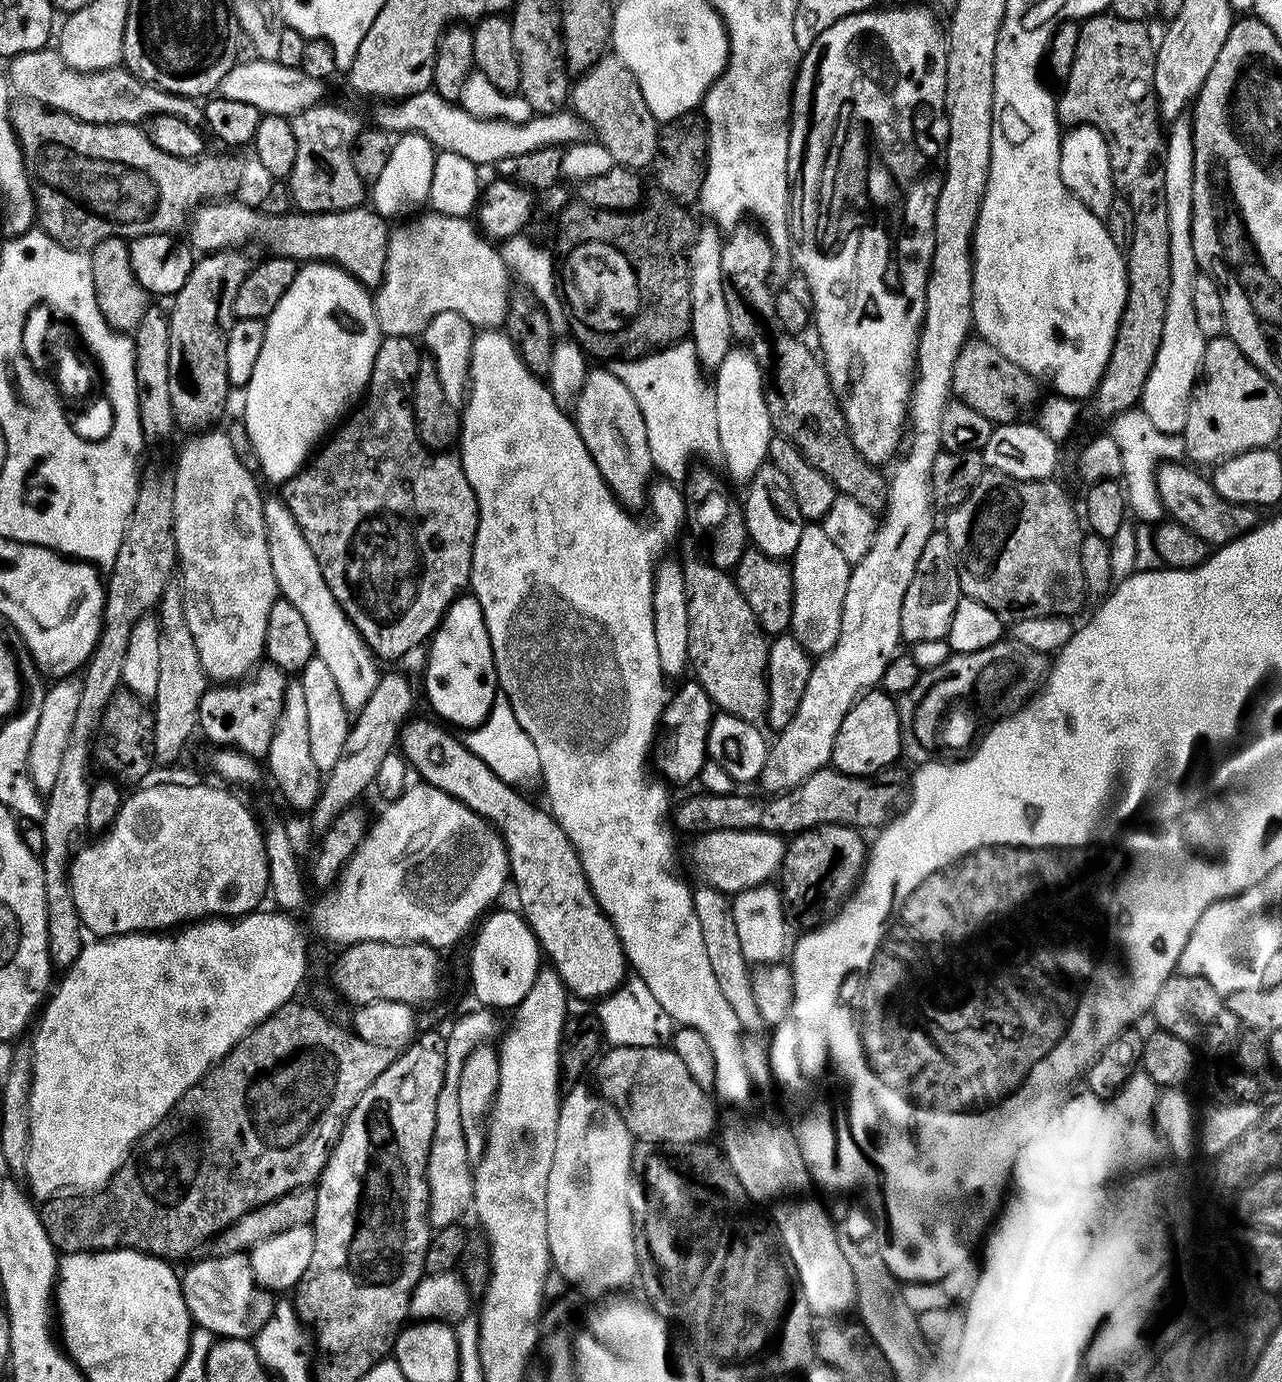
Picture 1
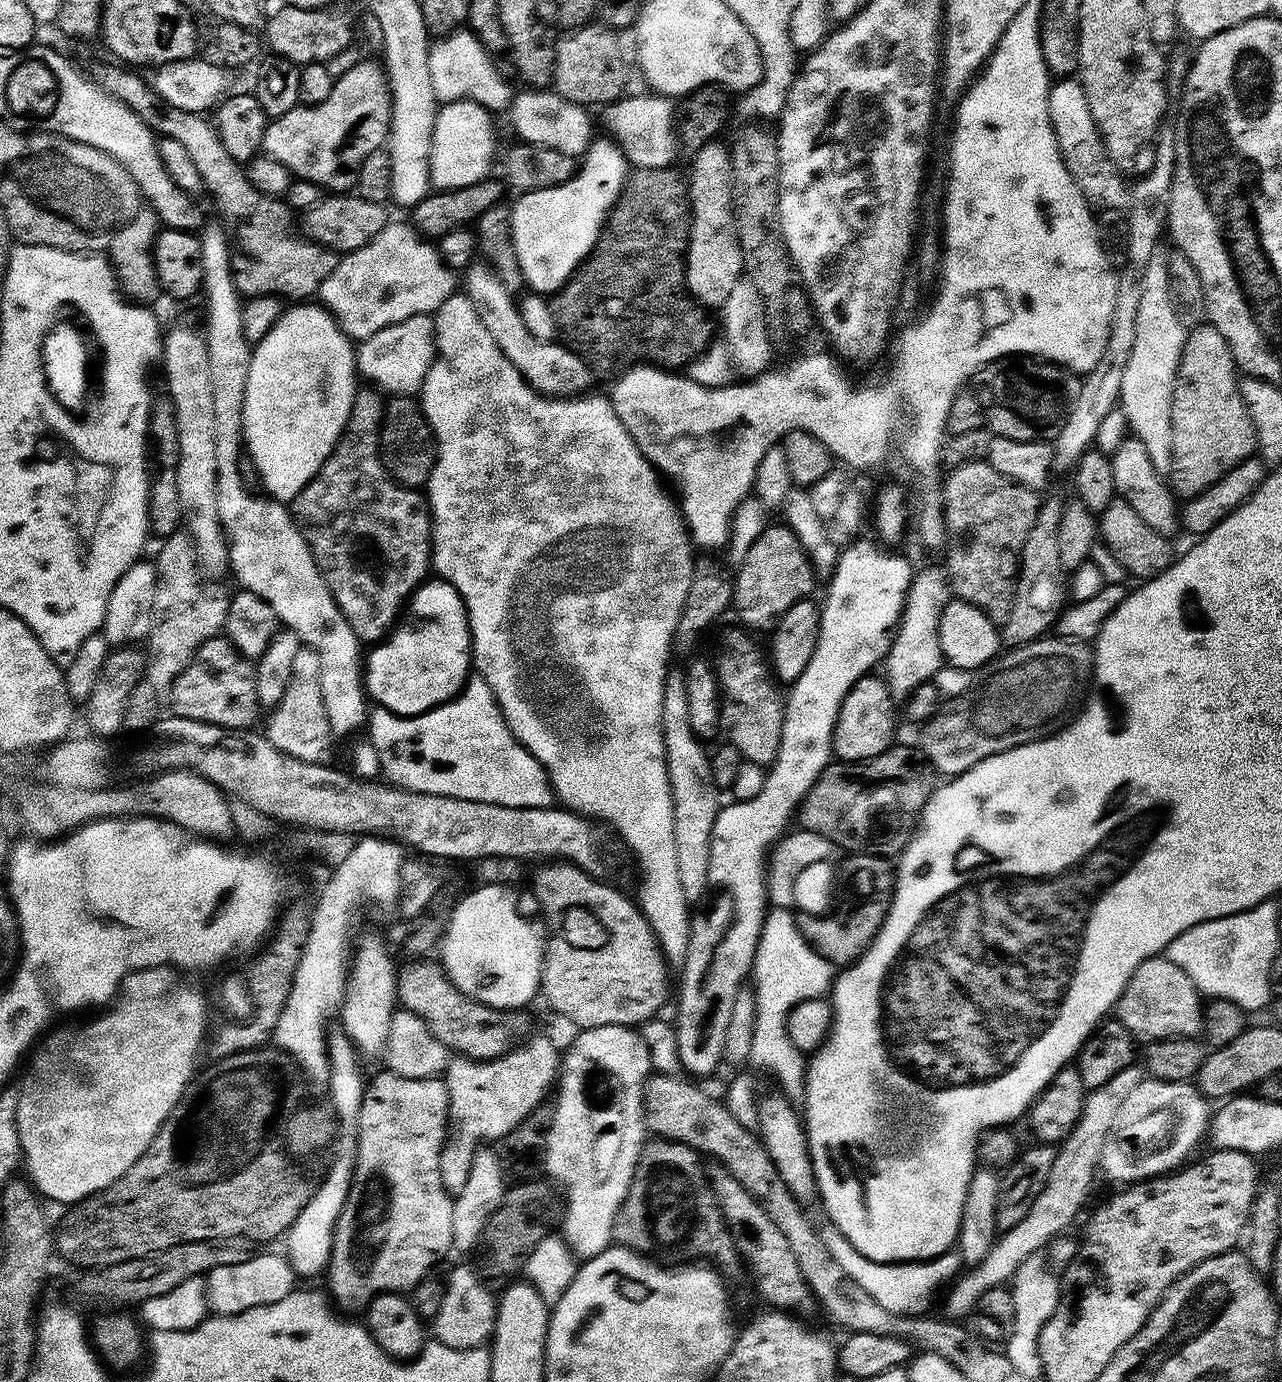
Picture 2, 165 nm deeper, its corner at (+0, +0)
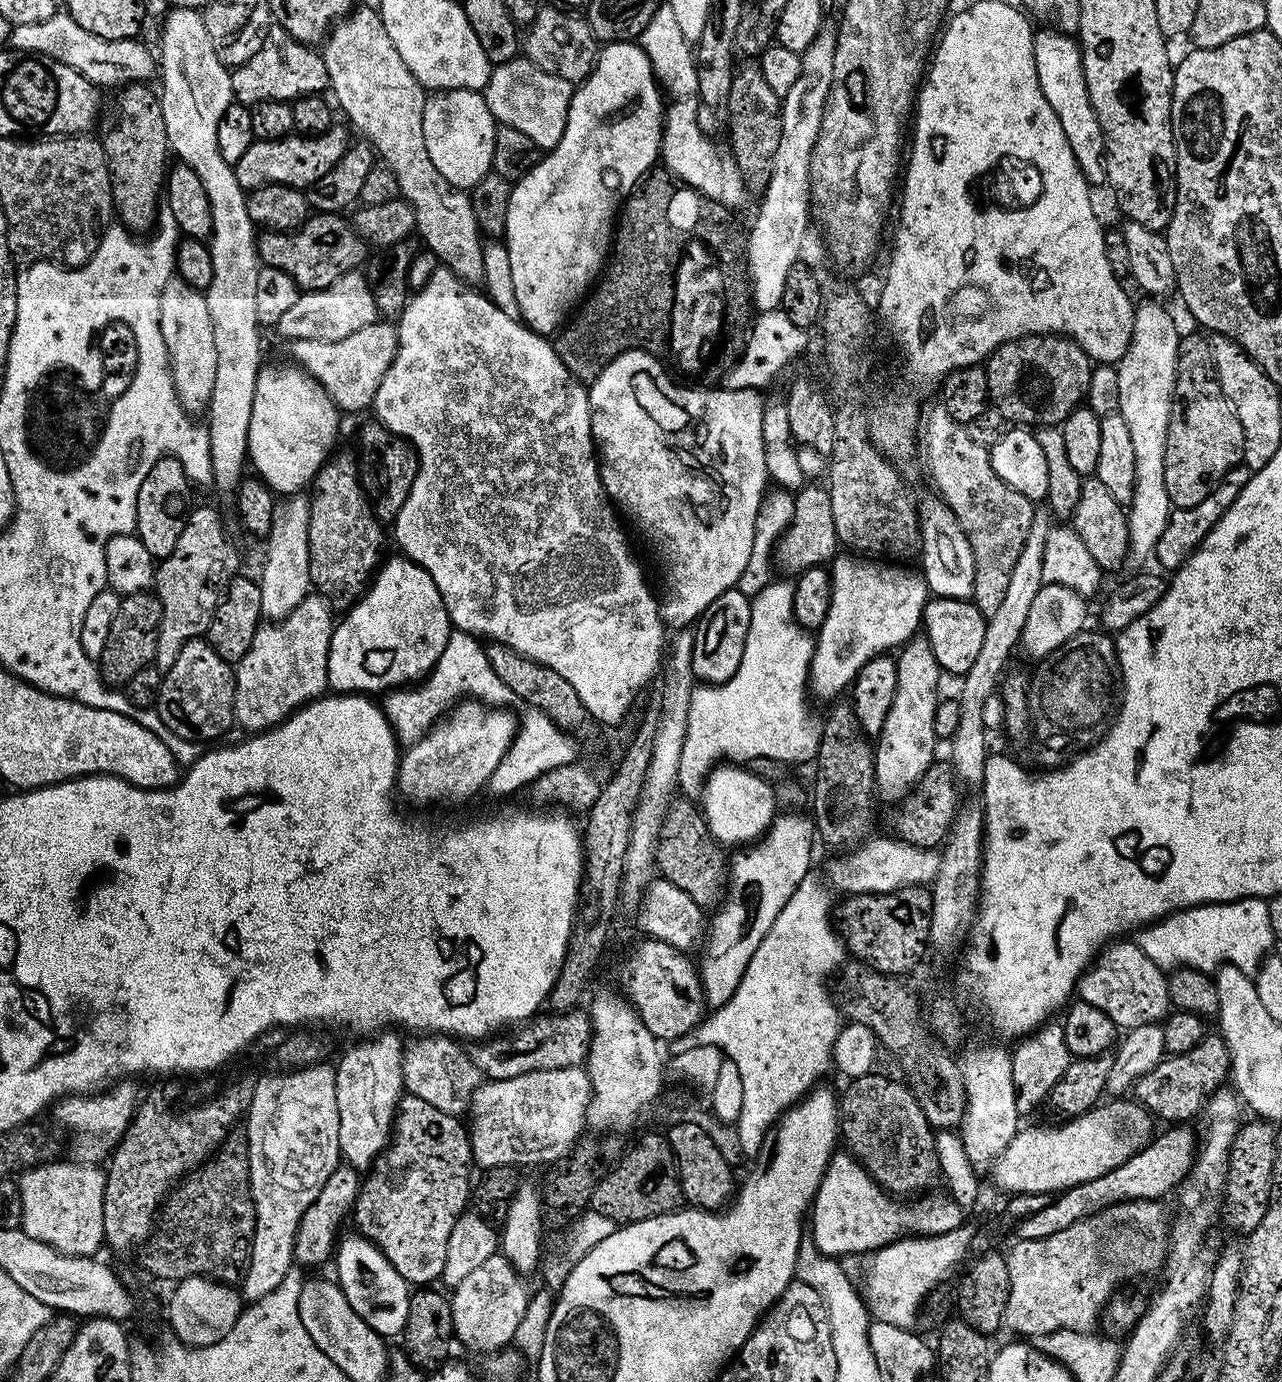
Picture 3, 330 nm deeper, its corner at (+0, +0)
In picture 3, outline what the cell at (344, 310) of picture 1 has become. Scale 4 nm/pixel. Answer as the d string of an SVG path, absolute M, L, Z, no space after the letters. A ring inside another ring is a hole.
M261 367L254 390L254 410L250 410L247 459L251 467L252 464L256 467L255 475L277 494L300 494L311 485L320 467L333 451L332 443L340 428L341 413L323 386L299 367L291 367Z

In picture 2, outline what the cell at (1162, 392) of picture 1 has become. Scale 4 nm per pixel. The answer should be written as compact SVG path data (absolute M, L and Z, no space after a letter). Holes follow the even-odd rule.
M1158 250L1150 258L1146 266L1146 274L1142 278L1142 298L1138 307L1134 348L1122 377L1118 404L1126 414L1131 435L1140 440L1142 446L1146 446L1146 454L1150 454L1150 462L1154 462L1154 466L1161 474L1167 473L1172 467L1170 410L1185 335L1186 325L1178 318L1172 305L1168 261L1165 253Z

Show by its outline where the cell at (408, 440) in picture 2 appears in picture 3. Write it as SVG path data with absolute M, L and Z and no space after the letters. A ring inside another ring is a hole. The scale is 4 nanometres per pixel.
M369 420L369 424L364 424L360 428L360 485L367 491L377 520L392 522L395 521L398 510L402 510L402 502L406 502L410 494L410 486L414 484L414 478L418 474L420 459L416 457L416 450L411 442L391 432L379 420Z

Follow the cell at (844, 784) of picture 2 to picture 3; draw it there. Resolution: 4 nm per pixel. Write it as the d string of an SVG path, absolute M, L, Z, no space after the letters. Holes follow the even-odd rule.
M937 759L924 772L924 777L912 786L912 791L904 797L900 808L896 812L895 835L919 848L929 850L943 845L949 828L956 818L956 813L961 807L961 785L958 783L956 773L947 759Z

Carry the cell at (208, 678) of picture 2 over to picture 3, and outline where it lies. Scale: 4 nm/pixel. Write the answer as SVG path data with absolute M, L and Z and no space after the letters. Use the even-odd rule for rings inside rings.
M197 638L178 650L174 666L163 673L154 710L162 718L164 728L180 740L216 740L234 728L235 685L233 665L218 658L207 639Z

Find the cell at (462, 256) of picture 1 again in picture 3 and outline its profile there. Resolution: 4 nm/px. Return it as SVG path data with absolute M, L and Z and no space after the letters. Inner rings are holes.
M359 271L348 272L338 282L320 288L316 292L305 291L290 306L289 312L282 314L278 331L285 336L285 341L294 340L341 340L346 334L354 334L354 330L362 330L362 326L377 323L378 313L374 294L370 290L367 279Z

